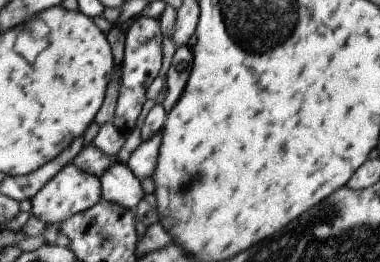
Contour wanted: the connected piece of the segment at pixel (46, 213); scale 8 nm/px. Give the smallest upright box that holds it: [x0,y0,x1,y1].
[29,165,100,225]

